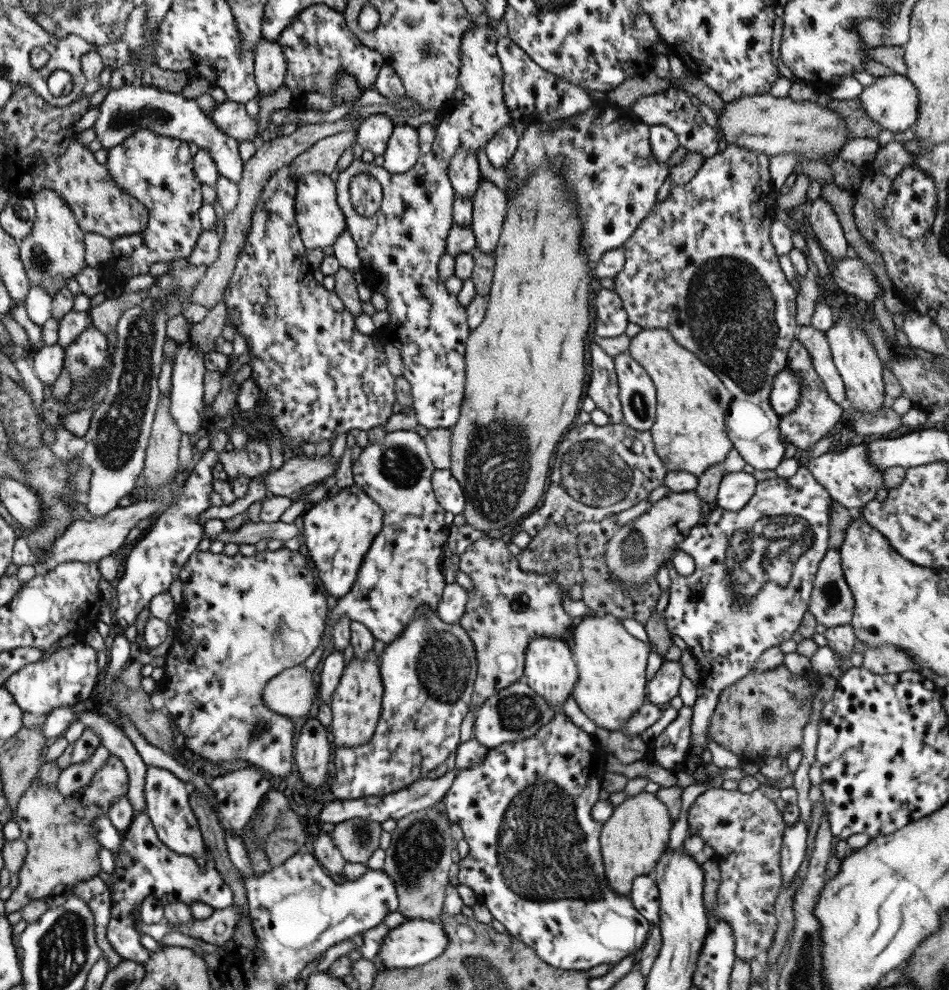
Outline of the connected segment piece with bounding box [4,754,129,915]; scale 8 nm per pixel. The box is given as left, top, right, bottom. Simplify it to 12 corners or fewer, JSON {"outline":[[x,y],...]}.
{"outline":[[110,754],[64,799],[32,780],[13,820],[27,853],[7,914],[102,871],[94,819],[128,793]]}

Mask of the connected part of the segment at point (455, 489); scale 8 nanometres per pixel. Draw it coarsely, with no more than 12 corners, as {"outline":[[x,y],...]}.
{"outline":[[435,468],[431,478],[445,512],[462,515],[466,497],[451,470]]}

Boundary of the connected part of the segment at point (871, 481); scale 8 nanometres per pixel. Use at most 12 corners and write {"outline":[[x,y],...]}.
{"outline":[[865,442],[828,451],[807,469],[853,512],[884,488]]}

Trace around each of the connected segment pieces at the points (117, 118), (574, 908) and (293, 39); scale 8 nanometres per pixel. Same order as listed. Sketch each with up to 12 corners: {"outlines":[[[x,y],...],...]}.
{"outlines":[[[122,86],[92,125],[110,150],[146,127],[212,155],[236,184],[239,142],[187,100],[161,88]],[[563,712],[458,769],[457,884],[551,967],[641,950],[607,753]],[[326,4],[279,35],[285,85],[306,112],[332,110],[340,72],[365,91],[383,55]]]}

